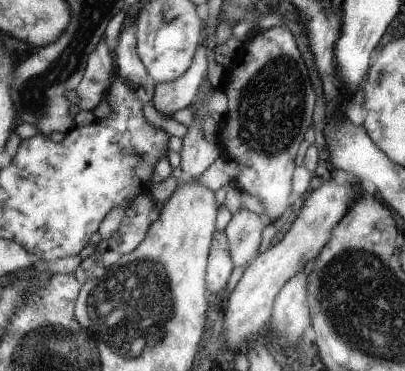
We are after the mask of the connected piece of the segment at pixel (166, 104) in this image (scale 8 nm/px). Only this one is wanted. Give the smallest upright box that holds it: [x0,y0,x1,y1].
[153,43,208,118]

